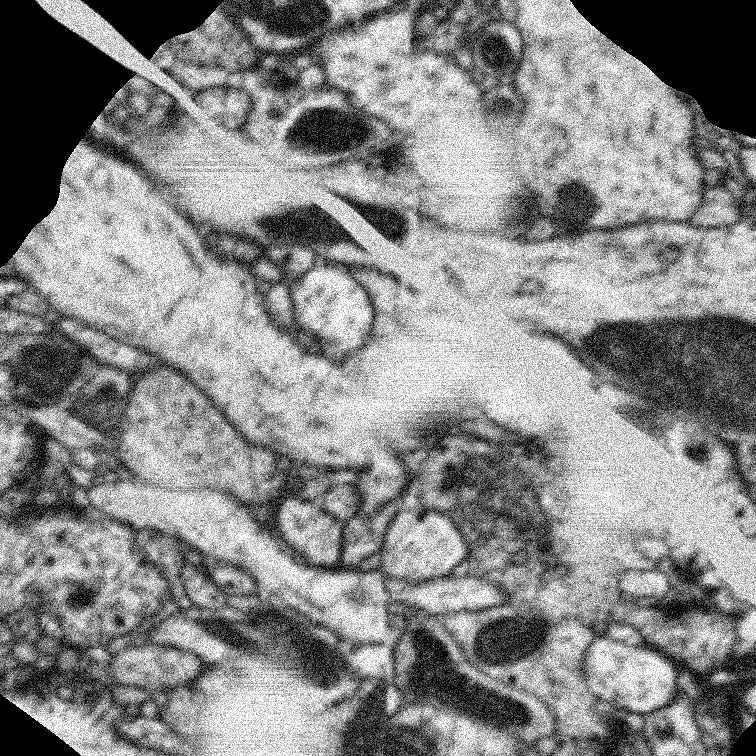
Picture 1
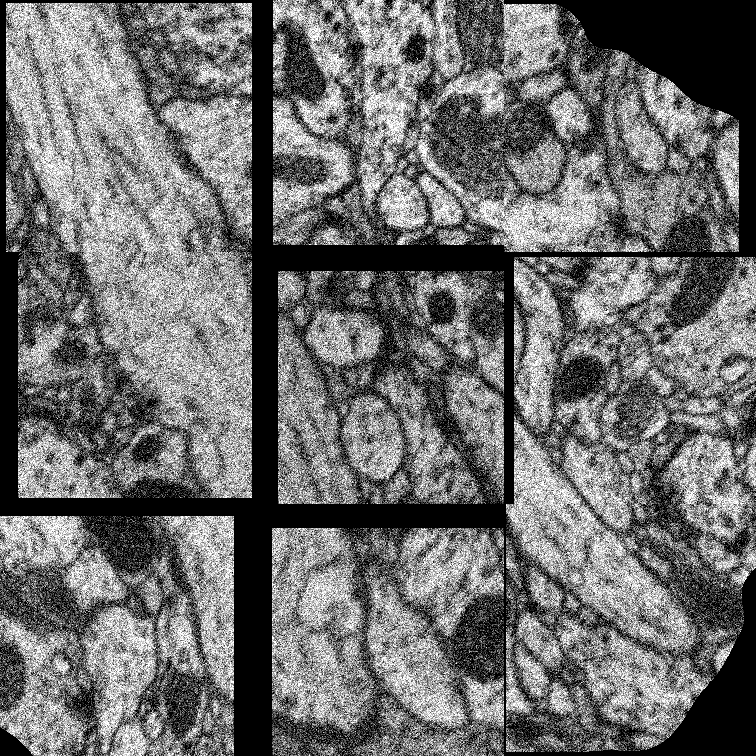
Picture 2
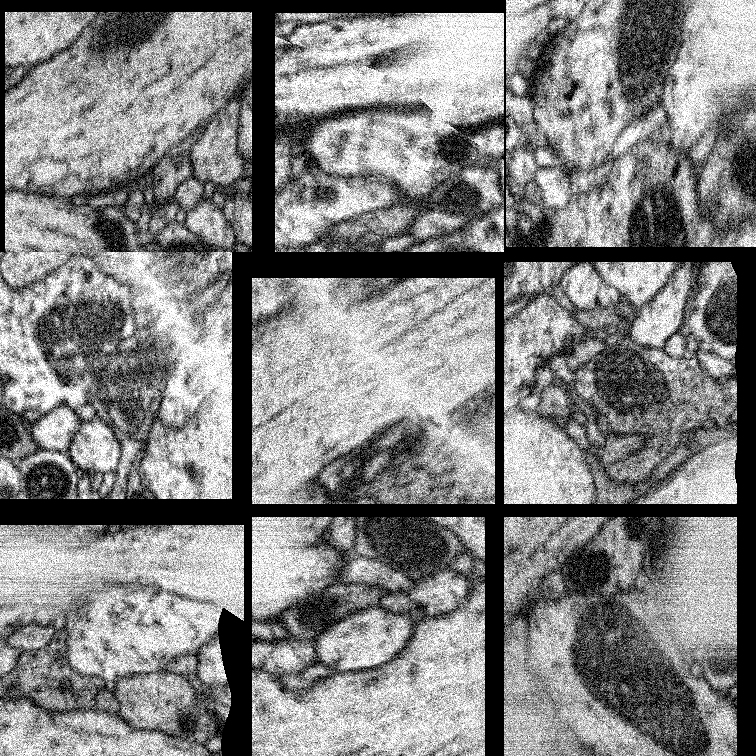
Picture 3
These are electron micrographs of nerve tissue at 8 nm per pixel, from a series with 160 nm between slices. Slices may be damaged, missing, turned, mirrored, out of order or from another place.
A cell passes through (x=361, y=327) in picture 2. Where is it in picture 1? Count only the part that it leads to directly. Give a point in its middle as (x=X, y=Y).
(x=330, y=301)

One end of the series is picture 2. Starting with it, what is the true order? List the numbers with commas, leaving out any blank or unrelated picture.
2, 3, 1

